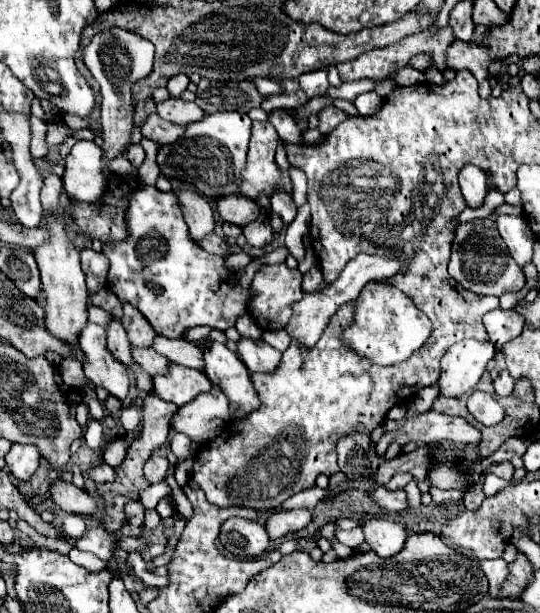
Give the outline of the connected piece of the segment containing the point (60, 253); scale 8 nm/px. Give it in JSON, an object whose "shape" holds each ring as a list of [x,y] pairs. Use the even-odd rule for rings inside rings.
{"shape":[[[60,220],[50,222],[50,242],[40,246],[34,256],[42,276],[42,292],[46,294],[46,308],[44,308],[44,322],[46,330],[58,340],[68,342],[70,348],[78,348],[78,336],[88,322],[88,290],[84,282],[84,272],[80,268],[80,254],[74,244],[66,238],[64,226]]]}

